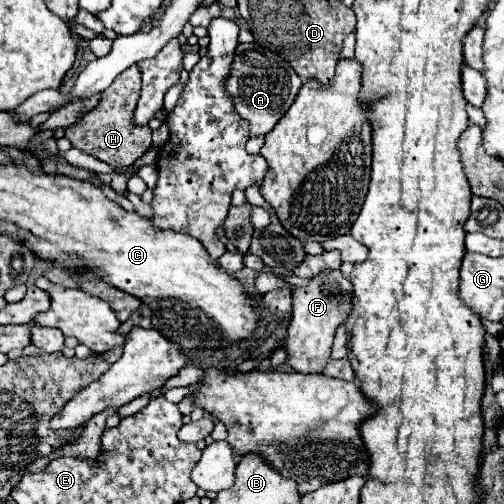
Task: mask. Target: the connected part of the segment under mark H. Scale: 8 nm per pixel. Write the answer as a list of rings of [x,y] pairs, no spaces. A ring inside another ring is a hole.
[[[138,65],[128,67],[124,73],[120,73],[114,83],[100,95],[100,103],[82,115],[76,123],[66,127],[66,139],[72,143],[72,147],[110,163],[112,167],[132,165],[136,159],[140,159],[150,147],[152,147],[152,129],[130,125],[132,109],[136,109],[136,101],[140,97],[140,69]]]

